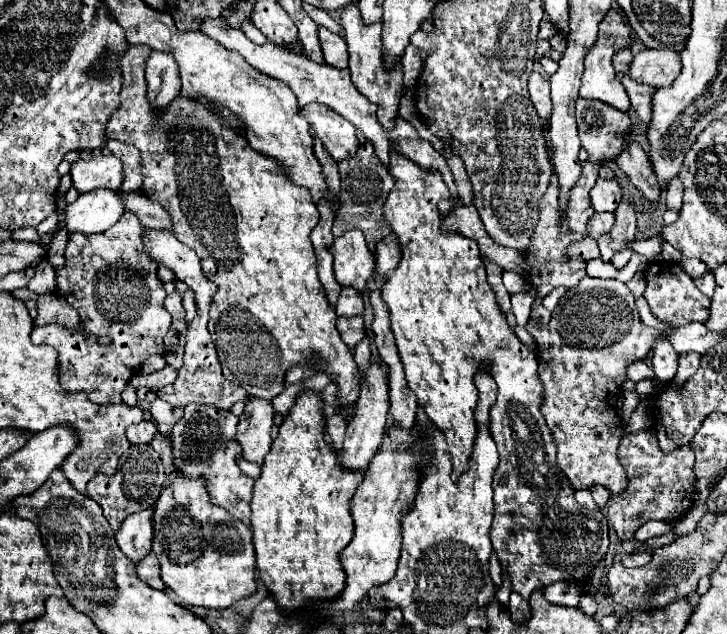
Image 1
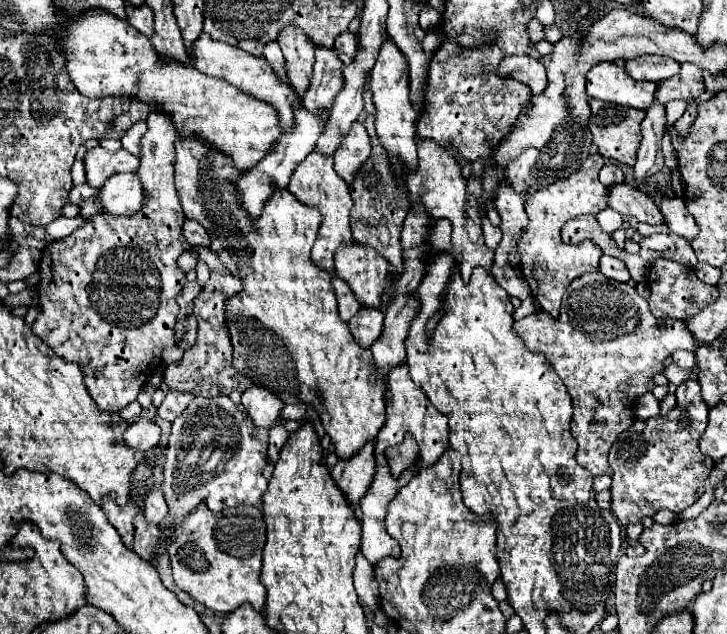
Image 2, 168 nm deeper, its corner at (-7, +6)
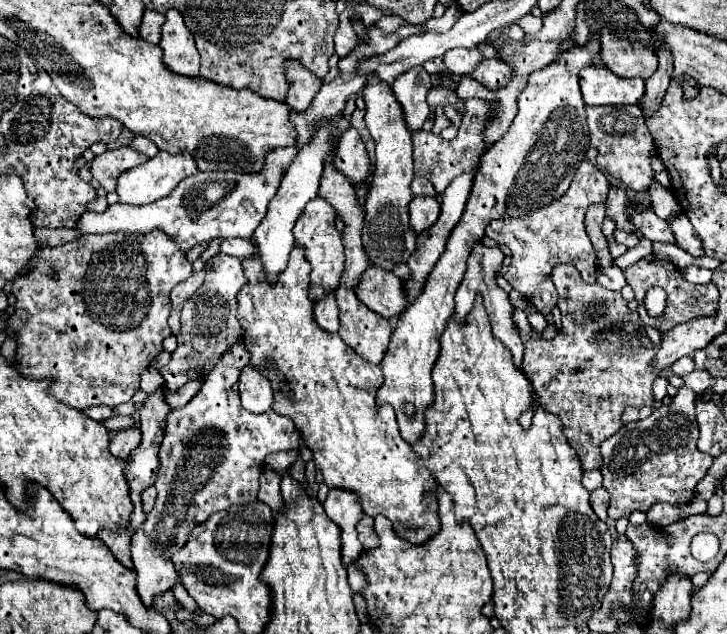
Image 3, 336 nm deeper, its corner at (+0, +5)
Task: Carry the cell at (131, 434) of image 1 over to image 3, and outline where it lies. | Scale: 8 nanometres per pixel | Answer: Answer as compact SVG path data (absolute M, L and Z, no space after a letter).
M128 427L128 429L116 431L110 439L110 453L122 461L128 461L130 453L138 447L138 443L140 443L138 427Z

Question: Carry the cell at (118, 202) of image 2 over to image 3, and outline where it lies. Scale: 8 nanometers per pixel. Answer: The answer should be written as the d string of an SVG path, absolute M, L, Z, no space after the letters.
M160 151L154 159L146 161L144 165L138 165L126 173L122 173L118 177L118 195L120 195L120 203L128 203L128 205L140 205L140 203L154 203L156 199L162 199L166 195L170 195L170 191L176 189L176 185L194 175L198 171L194 157L188 151L180 151L176 155L170 155L166 151Z

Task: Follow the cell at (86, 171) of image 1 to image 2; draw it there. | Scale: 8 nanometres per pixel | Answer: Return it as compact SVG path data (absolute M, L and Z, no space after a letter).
M101 146L87 150L83 162L85 162L87 184L93 188L103 186L103 182L117 172L135 172L139 168L139 158L129 154L127 150L107 152Z

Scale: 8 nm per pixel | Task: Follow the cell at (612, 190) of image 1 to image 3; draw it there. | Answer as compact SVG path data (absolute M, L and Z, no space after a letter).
M628 209L628 213L632 215L632 223L644 233L644 237L648 237L650 241L660 241L660 243L676 243L674 233L670 229L670 223L660 219L652 209L644 211L644 215Z

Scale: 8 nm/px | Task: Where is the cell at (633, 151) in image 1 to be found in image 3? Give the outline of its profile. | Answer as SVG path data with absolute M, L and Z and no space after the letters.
M680 215L680 219L670 219L670 227L676 235L676 243L680 249L690 253L692 257L704 257L702 241L698 239L692 223L688 223L686 215Z

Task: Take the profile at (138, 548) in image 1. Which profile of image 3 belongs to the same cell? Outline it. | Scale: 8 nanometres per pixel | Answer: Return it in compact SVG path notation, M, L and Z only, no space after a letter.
M156 487L144 489L144 491L142 491L142 509L144 509L146 513L150 513L152 507L154 507L154 503L156 503Z

